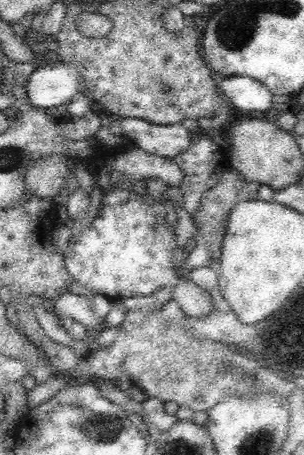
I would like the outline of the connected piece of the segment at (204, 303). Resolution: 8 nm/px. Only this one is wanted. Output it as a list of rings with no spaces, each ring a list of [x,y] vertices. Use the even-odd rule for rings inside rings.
[[[181,275],[173,286],[172,299],[179,304],[185,315],[191,318],[207,316],[214,309],[215,304],[213,297],[186,275]]]

